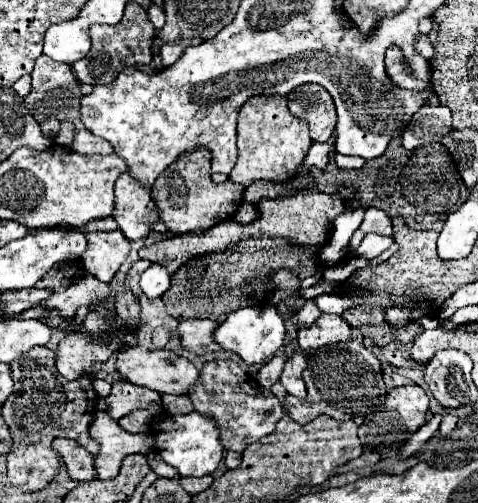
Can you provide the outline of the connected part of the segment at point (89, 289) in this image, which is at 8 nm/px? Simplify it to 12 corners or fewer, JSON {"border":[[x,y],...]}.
{"border":[[84,276],[64,292],[42,300],[42,308],[72,318],[78,308],[110,296],[110,284]]}

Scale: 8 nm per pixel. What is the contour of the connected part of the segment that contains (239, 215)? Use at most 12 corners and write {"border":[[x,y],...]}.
{"border":[[242,202],[232,216],[238,224],[252,224],[258,208]]}

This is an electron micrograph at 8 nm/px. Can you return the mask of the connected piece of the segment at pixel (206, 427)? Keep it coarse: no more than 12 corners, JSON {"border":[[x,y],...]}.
{"border":[[156,414],[160,458],[178,476],[212,474],[222,456],[216,424],[190,414]]}

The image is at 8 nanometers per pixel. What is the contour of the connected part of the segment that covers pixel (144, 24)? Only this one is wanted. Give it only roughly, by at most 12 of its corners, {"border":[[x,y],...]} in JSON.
{"border":[[128,2],[120,24],[90,28],[92,50],[74,62],[84,84],[110,84],[150,64],[156,28]]}

